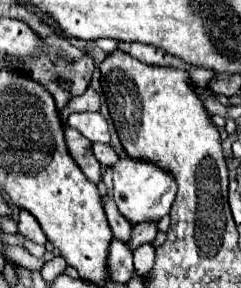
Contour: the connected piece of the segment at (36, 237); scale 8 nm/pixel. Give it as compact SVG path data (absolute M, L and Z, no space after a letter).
M21 210L21 214L19 214L19 232L23 236L27 236L35 244L45 244L47 242L45 234L43 234L43 230L39 226L39 222L27 210Z

